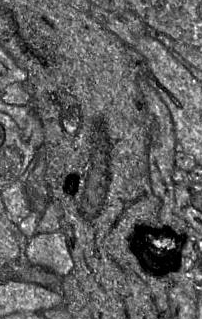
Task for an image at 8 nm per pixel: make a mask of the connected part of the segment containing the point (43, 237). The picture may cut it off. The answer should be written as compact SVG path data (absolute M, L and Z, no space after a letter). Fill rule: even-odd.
M60 230L36 233L28 241L26 256L32 265L49 269L61 278L74 269L66 236Z

